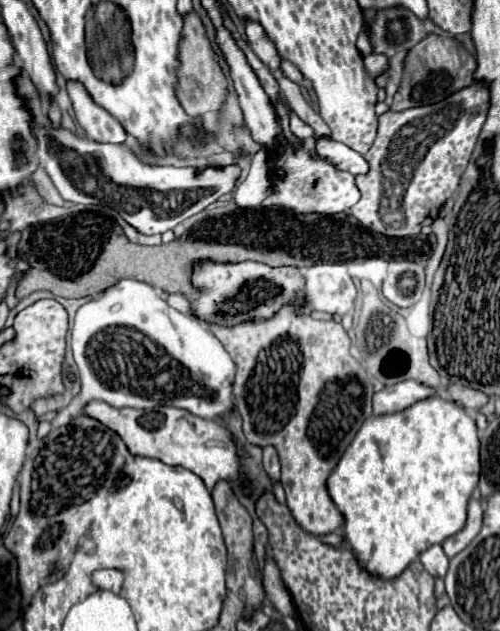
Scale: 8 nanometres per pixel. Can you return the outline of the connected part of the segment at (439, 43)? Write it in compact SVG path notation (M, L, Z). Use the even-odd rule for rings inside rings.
M427 35L423 41L419 41L415 47L407 51L403 81L395 93L391 111L403 111L409 107L417 107L421 103L423 105L437 103L447 95L459 91L461 87L467 87L473 81L475 69L477 69L475 57L469 55L457 39Z

